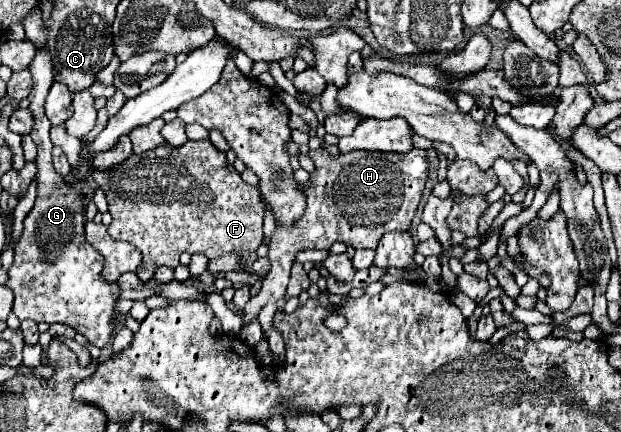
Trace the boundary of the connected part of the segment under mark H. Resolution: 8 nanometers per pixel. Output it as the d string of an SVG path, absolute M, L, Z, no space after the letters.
M415 147L407 153L351 151L341 153L339 157L331 157L325 149L317 149L309 151L309 157L313 159L317 171L311 175L311 185L301 185L307 195L307 209L291 227L277 225L267 253L271 269L263 279L261 293L251 297L245 305L244 324L257 319L259 311L269 301L277 301L285 295L289 271L299 251L329 249L335 241L375 249L383 233L407 231L429 173L425 149Z

